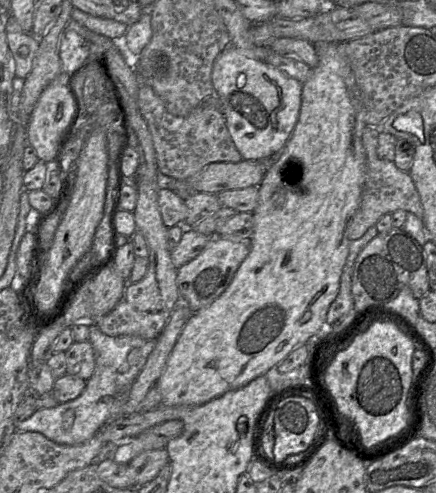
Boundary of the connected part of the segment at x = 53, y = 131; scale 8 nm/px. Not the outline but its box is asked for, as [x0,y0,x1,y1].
[27,74,77,163]

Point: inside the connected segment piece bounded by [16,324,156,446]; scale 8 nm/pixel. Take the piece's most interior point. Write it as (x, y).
(71, 423)

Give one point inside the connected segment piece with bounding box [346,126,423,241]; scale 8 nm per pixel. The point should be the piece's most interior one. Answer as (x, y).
(386, 188)

